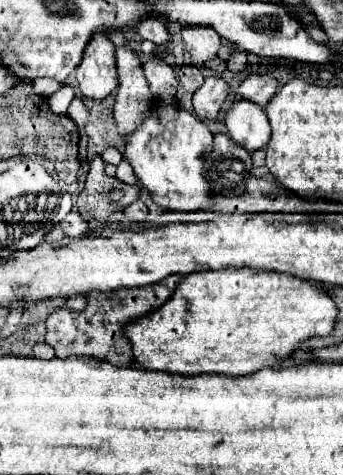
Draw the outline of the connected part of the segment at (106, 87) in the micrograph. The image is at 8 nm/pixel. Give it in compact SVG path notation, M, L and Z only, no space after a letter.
M104 32L90 38L84 48L82 62L76 68L76 78L82 96L102 100L116 88L116 58L114 44Z

